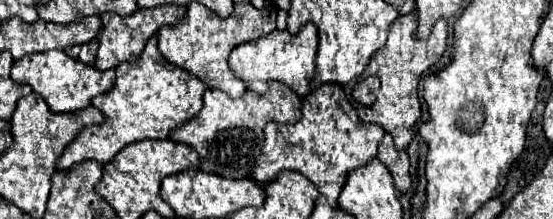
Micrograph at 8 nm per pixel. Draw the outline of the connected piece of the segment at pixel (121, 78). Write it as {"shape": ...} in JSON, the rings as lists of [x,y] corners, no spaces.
{"shape":[[[155,36],[147,42],[139,60],[123,62],[115,68],[115,72],[115,86],[107,94],[99,94],[91,100],[91,104],[101,110],[105,120],[99,126],[85,126],[73,138],[73,142],[67,144],[61,158],[57,160],[57,170],[67,170],[83,160],[107,164],[121,148],[133,142],[165,140],[173,128],[191,120],[203,108],[203,92],[207,86],[189,72],[181,72],[181,68],[169,64],[157,50]]]}

